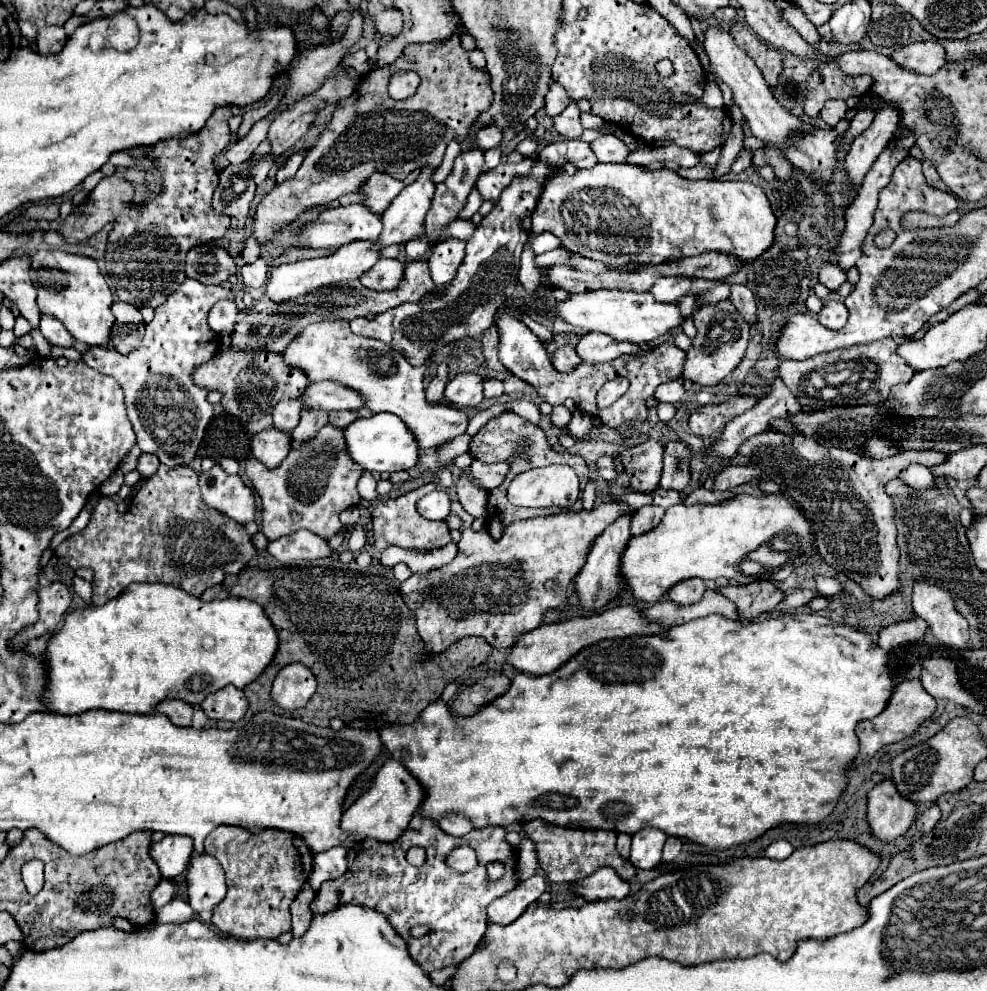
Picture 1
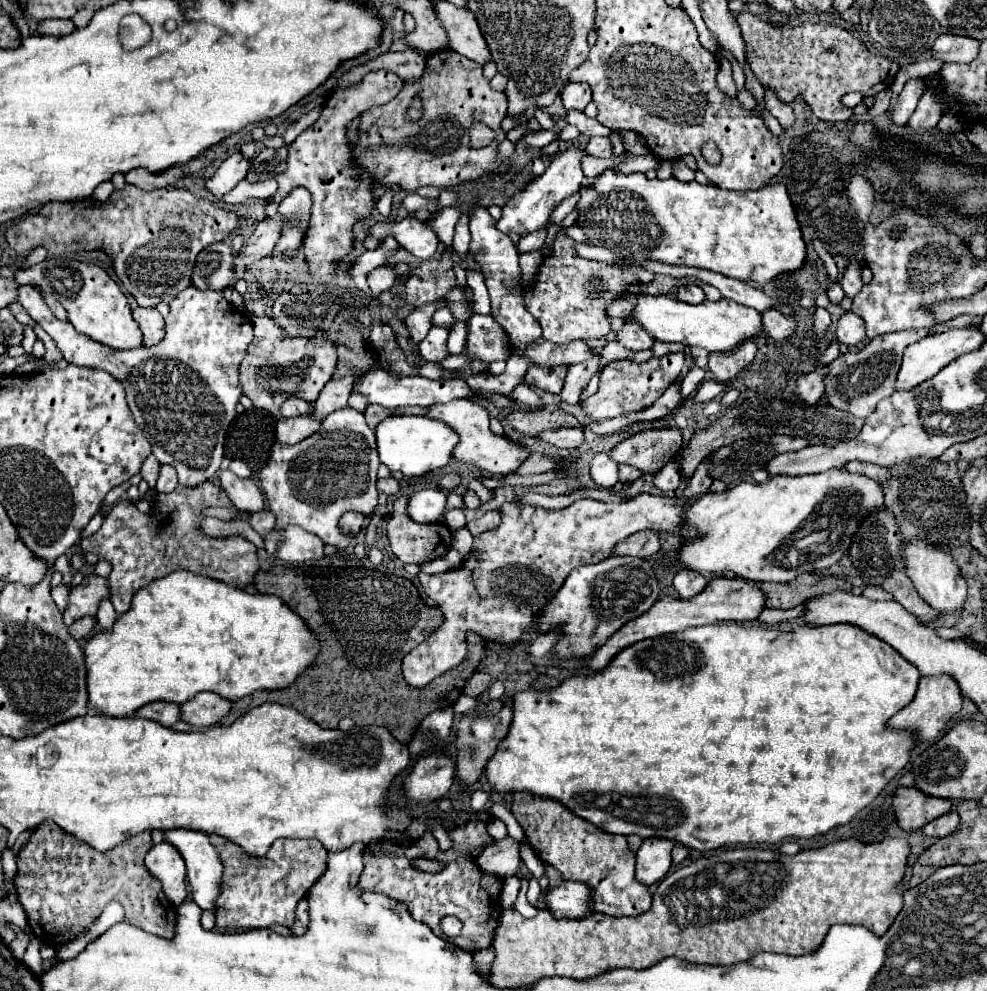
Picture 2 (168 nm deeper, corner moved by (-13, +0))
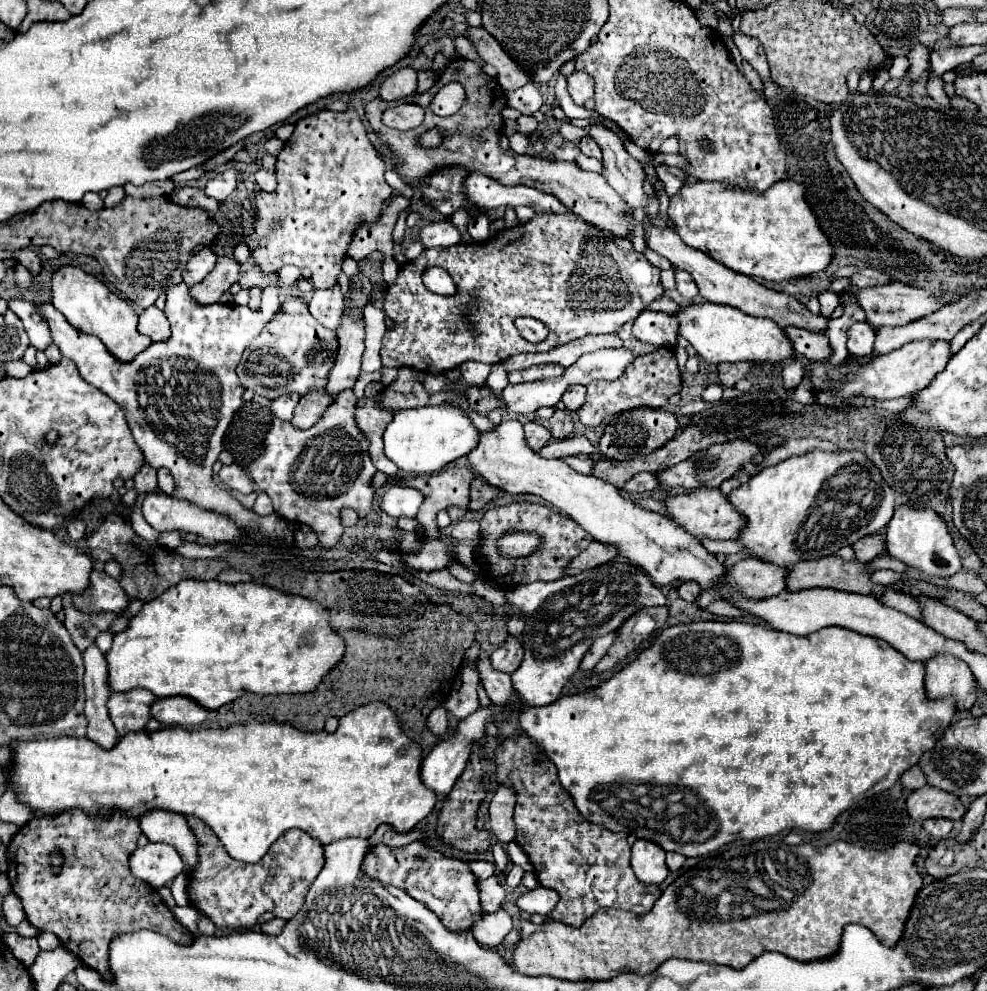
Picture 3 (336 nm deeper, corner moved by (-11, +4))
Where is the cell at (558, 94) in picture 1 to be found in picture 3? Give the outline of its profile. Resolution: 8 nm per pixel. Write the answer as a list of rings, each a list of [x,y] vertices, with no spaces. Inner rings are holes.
[[[573,72],[567,78],[567,90],[575,104],[583,106],[589,98],[593,98],[593,78],[587,72]]]

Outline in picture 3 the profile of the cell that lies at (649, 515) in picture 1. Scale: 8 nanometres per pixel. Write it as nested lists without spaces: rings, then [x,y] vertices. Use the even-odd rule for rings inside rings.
[[[593,540],[593,542],[571,562],[571,566],[567,568],[567,576],[579,574],[579,572],[583,572],[583,570],[591,570],[591,568],[595,568],[595,566],[599,566],[599,564],[605,564],[605,562],[617,558],[619,554],[621,554],[621,552],[615,550],[615,546],[601,544],[601,542]]]

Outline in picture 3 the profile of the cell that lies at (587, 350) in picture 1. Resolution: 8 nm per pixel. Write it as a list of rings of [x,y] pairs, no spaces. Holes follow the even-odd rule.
[[[643,310],[637,320],[633,322],[633,336],[641,342],[653,344],[653,346],[675,346],[677,330],[675,330],[675,318],[665,312],[651,312]]]

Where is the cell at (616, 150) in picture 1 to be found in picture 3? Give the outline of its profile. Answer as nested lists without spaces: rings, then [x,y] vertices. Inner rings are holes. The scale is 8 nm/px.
[[[581,138],[581,152],[585,156],[593,156],[597,160],[603,160],[603,152],[601,152],[599,144],[593,138]]]

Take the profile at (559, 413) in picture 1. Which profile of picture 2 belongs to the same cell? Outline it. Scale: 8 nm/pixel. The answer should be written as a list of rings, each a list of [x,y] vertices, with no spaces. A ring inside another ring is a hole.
[[[599,356],[589,358],[585,362],[581,362],[581,364],[569,366],[565,386],[563,386],[561,394],[559,394],[561,400],[567,402],[567,404],[579,404],[579,396],[585,390],[585,386],[589,384],[591,376],[597,372],[597,366],[599,366]]]

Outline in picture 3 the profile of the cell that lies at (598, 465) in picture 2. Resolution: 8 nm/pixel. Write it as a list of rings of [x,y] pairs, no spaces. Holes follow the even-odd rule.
[[[577,454],[577,456],[571,456],[571,458],[565,458],[565,462],[577,470],[579,474],[593,474],[593,466],[595,466],[595,460],[587,454]]]

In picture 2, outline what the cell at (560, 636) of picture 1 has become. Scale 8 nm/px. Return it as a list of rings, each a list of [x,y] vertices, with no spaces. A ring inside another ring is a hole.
[[[713,578],[707,588],[689,598],[671,598],[665,596],[659,602],[655,602],[655,606],[641,614],[639,618],[627,622],[625,626],[621,626],[609,640],[607,644],[603,644],[601,648],[597,648],[597,652],[589,658],[585,658],[585,662],[589,664],[589,668],[593,670],[603,670],[613,658],[615,654],[619,654],[623,648],[633,646],[635,642],[653,638],[653,636],[663,636],[663,634],[673,634],[691,626],[705,626],[705,624],[717,624],[717,622],[743,622],[743,620],[757,620],[761,610],[765,608],[765,596],[761,594],[761,588],[757,588],[757,584],[745,580],[745,578]]]

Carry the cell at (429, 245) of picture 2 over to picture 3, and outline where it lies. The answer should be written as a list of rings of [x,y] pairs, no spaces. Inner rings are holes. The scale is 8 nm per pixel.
[[[439,220],[439,222],[431,222],[427,226],[419,228],[419,242],[423,244],[423,248],[437,248],[437,246],[453,246],[459,242],[459,232],[457,228],[449,222],[449,220]]]

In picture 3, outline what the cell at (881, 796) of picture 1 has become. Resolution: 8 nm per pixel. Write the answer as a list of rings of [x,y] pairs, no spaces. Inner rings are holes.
[[[923,786],[915,790],[907,798],[907,812],[913,820],[925,818],[949,818],[957,820],[965,816],[965,806],[955,798],[955,794],[947,794],[933,786]]]

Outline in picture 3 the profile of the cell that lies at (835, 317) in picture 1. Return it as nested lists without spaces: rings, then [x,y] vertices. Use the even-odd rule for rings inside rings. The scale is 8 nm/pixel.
[[[855,322],[847,330],[847,350],[853,356],[869,356],[875,342],[875,330],[867,322]]]

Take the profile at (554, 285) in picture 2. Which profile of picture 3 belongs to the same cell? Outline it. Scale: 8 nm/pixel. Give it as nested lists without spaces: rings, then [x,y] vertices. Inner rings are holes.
[[[535,214],[529,222],[525,224],[519,224],[515,228],[509,228],[509,230],[503,230],[497,234],[497,240],[491,238],[491,240],[485,240],[481,244],[455,244],[455,246],[449,246],[449,248],[429,248],[429,250],[423,250],[423,254],[413,260],[413,262],[407,262],[401,266],[399,274],[397,274],[397,280],[387,288],[387,294],[385,294],[385,302],[383,302],[383,310],[385,314],[395,322],[395,326],[391,330],[387,330],[385,338],[383,338],[383,348],[381,348],[381,360],[383,360],[383,366],[389,366],[389,368],[401,368],[401,366],[413,366],[421,372],[431,372],[431,368],[435,372],[445,372],[445,370],[451,370],[451,368],[457,368],[461,366],[463,362],[467,360],[477,360],[477,362],[485,362],[485,364],[497,364],[501,360],[507,360],[509,356],[513,354],[519,354],[519,352],[547,352],[555,346],[561,346],[561,344],[567,344],[571,340],[577,340],[577,338],[583,338],[587,334],[611,334],[611,332],[617,332],[625,322],[633,322],[637,318],[637,314],[641,310],[645,310],[645,306],[657,298],[663,296],[663,286],[659,282],[659,268],[655,268],[653,264],[649,264],[649,260],[641,254],[641,252],[625,252],[625,250],[619,250],[615,244],[611,244],[607,240],[607,236],[603,234],[603,230],[595,228],[595,226],[587,226],[583,224],[581,220],[577,220],[575,216],[563,216],[563,214]],[[429,266],[441,266],[445,268],[451,278],[455,280],[457,284],[457,294],[455,296],[439,296],[435,292],[429,292],[423,282],[421,282],[421,274],[425,268]],[[523,314],[523,316],[531,316],[531,318],[537,318],[541,320],[545,326],[549,326],[549,336],[545,338],[545,342],[539,342],[539,344],[531,344],[527,342],[523,336],[519,336],[513,320]]]

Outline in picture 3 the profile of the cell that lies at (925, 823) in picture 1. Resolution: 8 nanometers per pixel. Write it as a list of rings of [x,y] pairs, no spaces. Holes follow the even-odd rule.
[[[929,818],[929,820],[923,820],[923,828],[933,838],[941,840],[941,838],[947,838],[949,832],[953,830],[953,822],[947,818]]]

